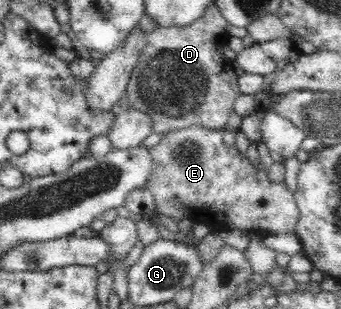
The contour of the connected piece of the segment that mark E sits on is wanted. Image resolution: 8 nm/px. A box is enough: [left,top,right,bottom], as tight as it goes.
[147,127,301,235]

